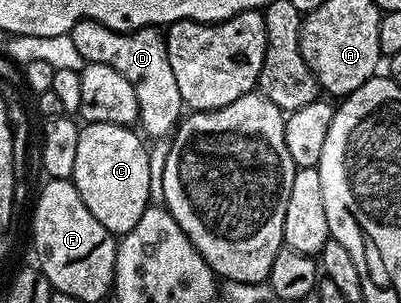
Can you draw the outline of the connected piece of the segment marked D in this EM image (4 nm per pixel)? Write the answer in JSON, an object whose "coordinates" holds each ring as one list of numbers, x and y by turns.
{"coordinates":[[82,21,71,28,70,35,84,62,105,63,105,67,121,71,121,75,125,75,125,79,133,83,139,104,137,125,148,138,151,136,155,137,151,139,167,139,174,134,184,116,185,106,181,91,177,88,177,78,173,75,173,67,169,67,167,39,162,28,152,27,122,33,96,21]]}

